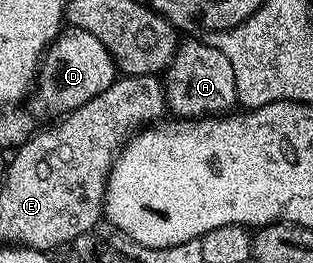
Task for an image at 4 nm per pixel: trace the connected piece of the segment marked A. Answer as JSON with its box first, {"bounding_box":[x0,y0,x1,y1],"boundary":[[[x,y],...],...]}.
{"bounding_box":[163,38,237,120],"boundary":[[[188,38],[179,45],[176,56],[163,73],[164,96],[168,100],[167,111],[181,120],[216,118],[228,114],[237,107],[234,70],[226,54],[213,44],[200,38]]]}

